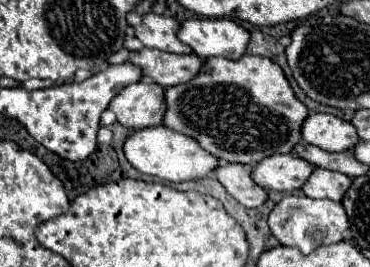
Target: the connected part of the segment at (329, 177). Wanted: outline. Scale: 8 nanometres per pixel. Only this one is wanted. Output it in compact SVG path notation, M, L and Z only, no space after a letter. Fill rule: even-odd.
M317 169L313 171L311 179L303 185L303 193L313 199L331 199L341 201L347 189L351 187L351 177L345 173L329 171L329 169Z

